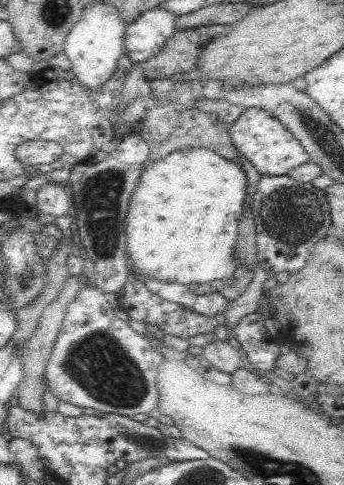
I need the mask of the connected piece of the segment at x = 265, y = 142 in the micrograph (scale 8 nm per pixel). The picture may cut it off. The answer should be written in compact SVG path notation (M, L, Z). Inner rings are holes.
M252 106L245 109L227 130L240 155L248 159L262 176L264 174L289 175L295 167L310 162L308 153L290 130L285 128L278 118L270 116L260 107Z

